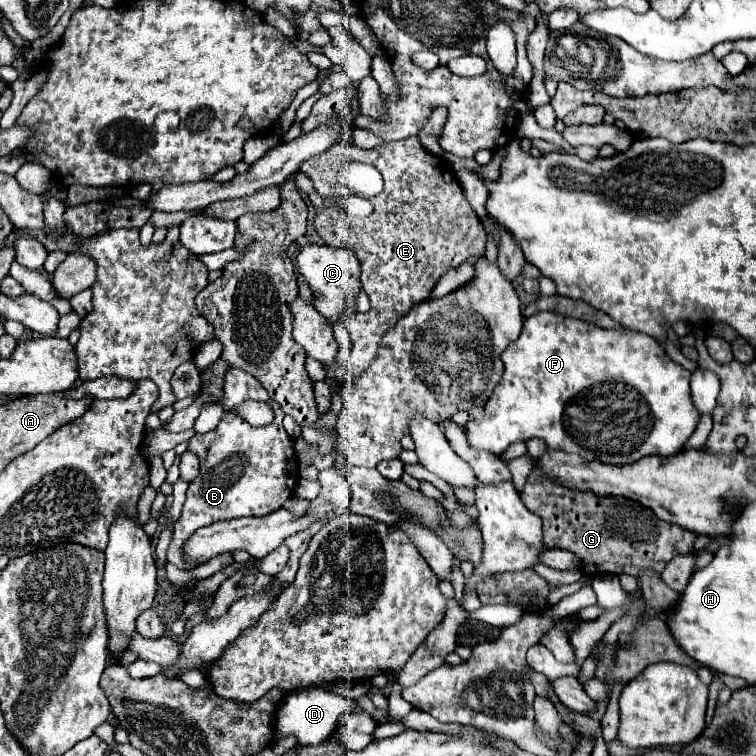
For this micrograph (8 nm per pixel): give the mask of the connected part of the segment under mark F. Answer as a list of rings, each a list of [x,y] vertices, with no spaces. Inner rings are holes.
[[[538,312],[538,314],[524,320],[524,328],[522,328],[520,338],[514,344],[510,344],[502,352],[500,358],[504,362],[504,376],[502,376],[500,384],[494,388],[494,392],[492,392],[492,396],[486,404],[484,418],[482,420],[468,420],[464,424],[466,430],[468,430],[470,446],[478,448],[478,450],[488,450],[496,456],[502,456],[508,450],[510,444],[528,442],[530,438],[542,438],[546,442],[548,450],[578,454],[588,462],[598,460],[598,462],[606,462],[606,464],[614,464],[614,466],[624,466],[624,464],[632,464],[632,462],[636,462],[644,456],[654,456],[654,454],[656,456],[674,456],[674,454],[678,454],[682,450],[682,446],[686,444],[686,440],[692,436],[692,432],[696,430],[698,420],[700,420],[700,414],[696,412],[696,408],[690,402],[690,372],[684,370],[680,364],[672,362],[666,356],[664,348],[654,338],[650,338],[646,334],[640,334],[640,332],[604,330],[604,328],[598,328],[594,324],[570,318],[570,316],[560,316],[560,314],[554,314],[554,312]]]

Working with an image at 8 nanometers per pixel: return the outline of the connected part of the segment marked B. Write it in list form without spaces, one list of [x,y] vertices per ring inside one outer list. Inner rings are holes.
[[[230,368],[226,372],[222,400],[218,400],[218,404],[226,410],[226,416],[222,416],[220,424],[212,432],[198,434],[188,440],[190,452],[194,452],[200,460],[200,476],[188,486],[182,516],[174,526],[174,540],[168,548],[168,562],[176,564],[178,568],[184,568],[182,544],[194,530],[218,520],[232,520],[242,516],[266,516],[266,512],[276,512],[292,496],[298,482],[294,440],[286,434],[282,426],[284,412],[252,374],[246,374],[238,368]],[[250,398],[268,402],[272,406],[274,410],[272,424],[252,428],[242,418],[230,414],[230,410],[236,404]]]

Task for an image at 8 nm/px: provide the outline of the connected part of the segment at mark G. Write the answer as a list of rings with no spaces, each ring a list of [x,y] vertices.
[[[536,464],[530,472],[520,498],[524,506],[542,518],[544,546],[560,548],[576,554],[582,568],[590,576],[598,574],[634,574],[642,568],[662,572],[664,566],[678,554],[692,552],[696,534],[684,530],[672,522],[656,518],[656,514],[624,496],[598,496],[594,492],[582,492],[566,488],[548,478]]]

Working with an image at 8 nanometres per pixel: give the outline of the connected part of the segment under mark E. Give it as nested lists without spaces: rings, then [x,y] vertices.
[[[416,136],[386,142],[374,150],[364,150],[340,140],[324,154],[302,162],[300,170],[310,176],[318,194],[346,196],[350,190],[338,184],[338,170],[342,162],[348,160],[372,164],[382,174],[384,190],[370,198],[374,212],[366,218],[350,218],[344,216],[342,208],[320,208],[314,218],[314,228],[328,246],[346,248],[360,260],[360,282],[370,296],[372,308],[366,314],[352,314],[346,320],[346,330],[354,342],[348,362],[356,370],[362,370],[372,362],[382,334],[414,304],[426,300],[442,274],[484,252],[486,232],[476,212],[462,196],[446,158],[432,156],[422,148]]]

